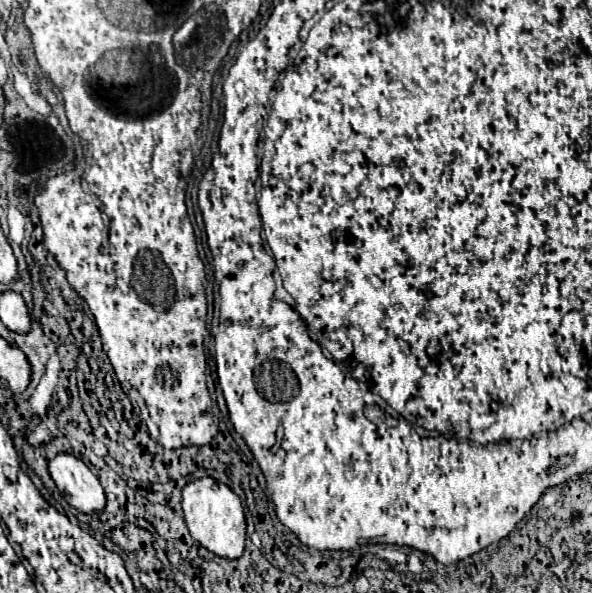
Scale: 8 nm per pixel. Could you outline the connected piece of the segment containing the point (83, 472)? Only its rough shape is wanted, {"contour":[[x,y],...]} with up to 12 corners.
{"contour":[[72,454],[50,460],[64,500],[84,514],[104,510],[106,494]]}

